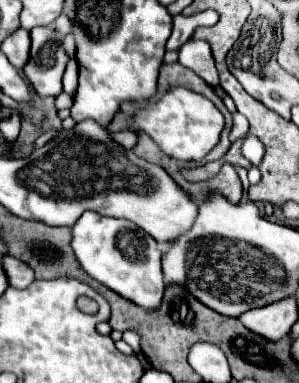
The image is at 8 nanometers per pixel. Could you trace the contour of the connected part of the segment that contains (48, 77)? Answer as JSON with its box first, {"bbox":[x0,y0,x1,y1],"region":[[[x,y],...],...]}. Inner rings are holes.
{"bbox":[24,27,70,97],"region":[[[34,27],[32,35],[32,55],[24,69],[28,81],[40,97],[62,93],[62,75],[70,57],[62,47],[62,35],[52,27]]]}

